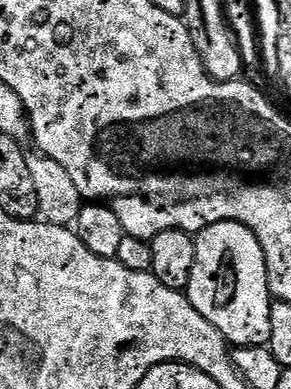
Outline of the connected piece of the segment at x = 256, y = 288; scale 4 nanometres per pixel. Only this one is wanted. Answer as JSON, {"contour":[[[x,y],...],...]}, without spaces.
{"contour":[[[215,223],[195,236],[194,273],[188,282],[188,300],[222,333],[233,348],[262,347],[270,341],[270,313],[272,312],[272,291],[268,287],[268,266],[262,253],[258,237],[241,223]]]}

